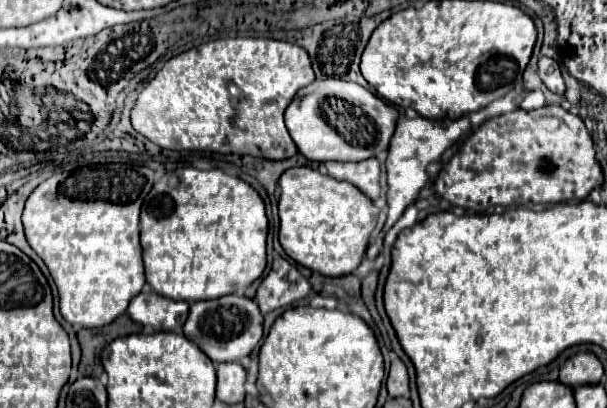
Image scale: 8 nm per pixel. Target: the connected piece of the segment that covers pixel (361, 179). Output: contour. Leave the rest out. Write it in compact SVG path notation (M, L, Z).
M367 158L361 162L325 162L325 168L329 176L351 182L371 200L381 196L381 164L377 158Z

